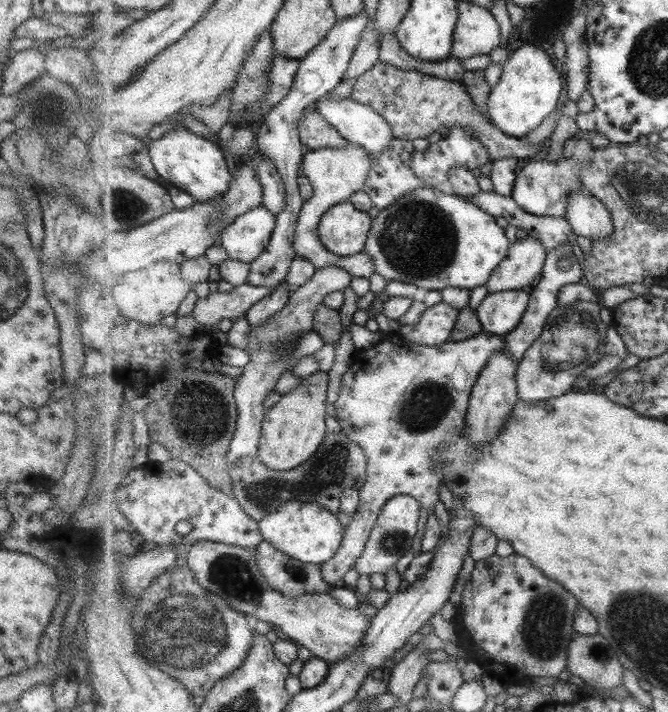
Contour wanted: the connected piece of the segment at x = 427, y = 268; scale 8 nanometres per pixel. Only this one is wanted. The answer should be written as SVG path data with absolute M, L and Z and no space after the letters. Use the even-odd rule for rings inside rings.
M438 187L407 192L379 211L373 219L365 251L373 257L375 272L387 280L397 279L441 292L447 287L485 286L507 258L512 244L495 215L451 190Z

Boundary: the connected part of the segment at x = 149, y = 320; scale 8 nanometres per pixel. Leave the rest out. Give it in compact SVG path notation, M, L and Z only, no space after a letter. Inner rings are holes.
M163 260L153 263L149 268L121 276L121 282L113 290L113 298L117 300L124 315L152 326L159 325L165 316L175 315L181 302L187 298L191 290L193 290L193 284L181 276L180 264Z

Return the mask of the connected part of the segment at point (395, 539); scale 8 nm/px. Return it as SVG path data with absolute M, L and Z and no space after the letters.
M399 494L390 501L387 501L386 506L382 509L382 514L379 516L378 524L375 525L371 533L370 540L356 564L358 574L367 574L368 576L374 574L385 574L389 572L397 560L401 556L405 556L411 546L413 546L413 538L419 532L419 512L421 512L422 502L419 499Z

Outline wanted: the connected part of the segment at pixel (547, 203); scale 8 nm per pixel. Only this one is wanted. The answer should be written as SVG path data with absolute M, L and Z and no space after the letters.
M574 135L564 143L562 155L556 164L544 158L542 162L531 161L525 165L517 176L512 197L529 214L566 218L567 196L571 190L585 189L582 182L583 168L593 160L593 150L596 148L589 140Z

